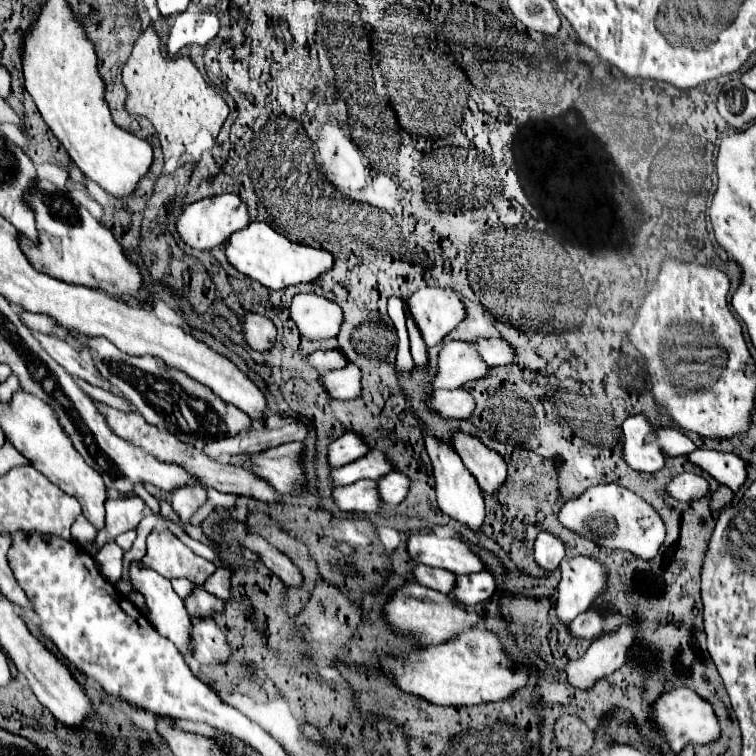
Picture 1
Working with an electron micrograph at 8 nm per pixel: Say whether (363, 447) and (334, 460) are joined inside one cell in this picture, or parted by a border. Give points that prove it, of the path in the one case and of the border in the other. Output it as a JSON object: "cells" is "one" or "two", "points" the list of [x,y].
{"cells":"one","points":[[348,449]]}

